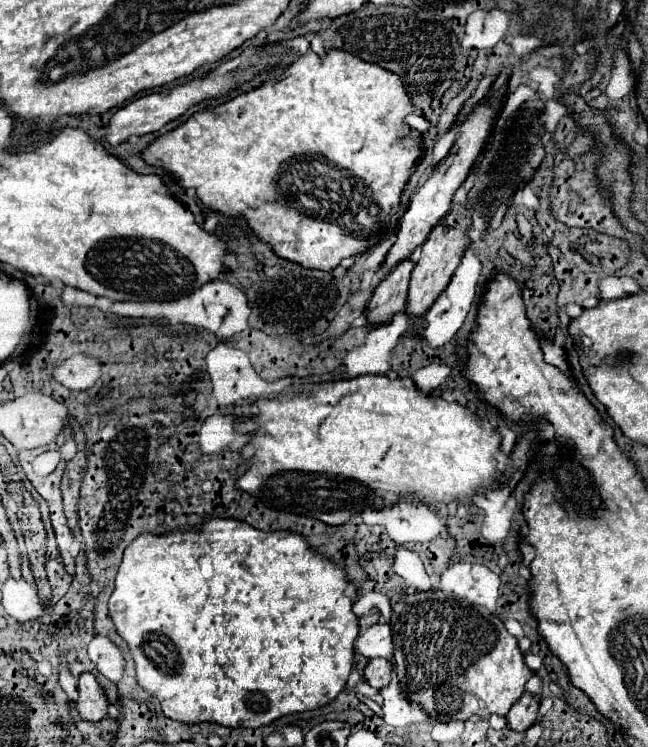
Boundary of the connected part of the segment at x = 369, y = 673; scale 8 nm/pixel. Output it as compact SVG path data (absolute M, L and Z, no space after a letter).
M371 659L365 667L365 681L375 689L383 689L385 685L389 685L391 677L393 677L393 667L387 659Z

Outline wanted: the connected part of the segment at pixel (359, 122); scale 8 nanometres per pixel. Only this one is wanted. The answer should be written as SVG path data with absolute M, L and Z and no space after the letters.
M309 49L305 55L297 57L297 61L293 61L291 65L287 65L283 69L283 79L265 81L263 85L259 85L247 93L239 93L237 97L233 97L221 105L193 113L179 127L175 127L173 131L165 133L165 135L159 135L153 143L149 143L149 147L143 151L141 157L149 165L163 167L169 173L173 173L175 179L179 181L179 185L184 189L197 189L199 199L209 209L221 211L223 215L229 215L229 217L243 215L249 221L255 235L267 243L271 243L273 251L279 257L297 261L303 267L331 271L333 267L337 267L341 263L341 259L363 253L365 249L383 241L383 237L389 231L389 221L397 213L401 191L407 185L407 179L415 171L415 165L421 157L421 133L407 127L407 123L405 123L407 113L411 113L411 103L403 89L401 77L397 73L391 73L375 63L367 63L367 61L359 59L357 55L351 55L341 49L331 49L325 53L325 57L319 57L313 49Z

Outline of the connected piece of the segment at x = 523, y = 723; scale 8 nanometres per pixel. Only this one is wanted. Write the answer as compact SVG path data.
M523 693L523 697L507 713L507 723L515 731L525 731L537 721L537 713L539 713L539 699L531 693Z

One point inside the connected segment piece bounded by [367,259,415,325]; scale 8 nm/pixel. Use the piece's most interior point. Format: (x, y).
(390, 296)

